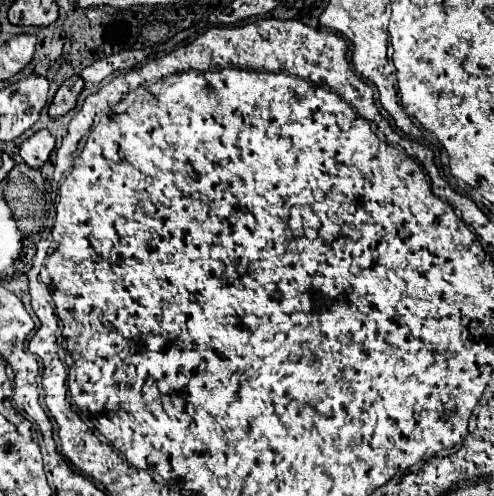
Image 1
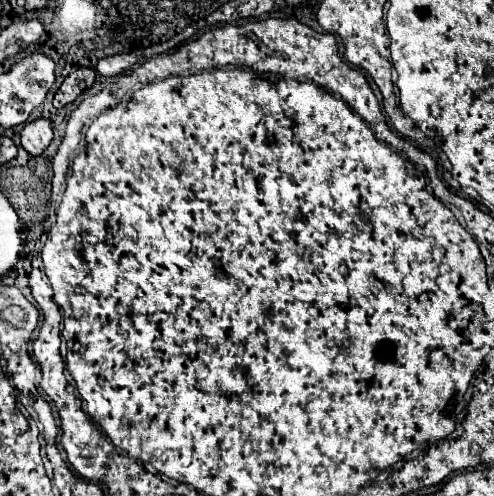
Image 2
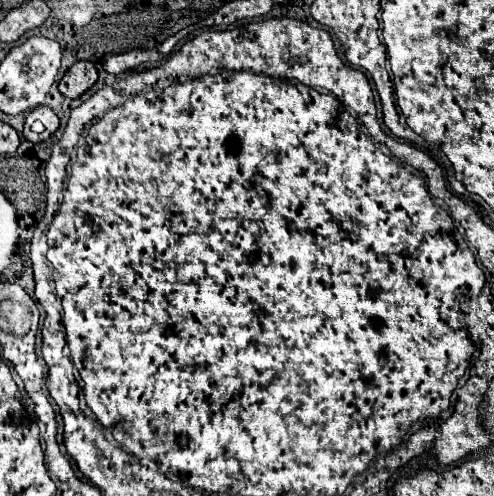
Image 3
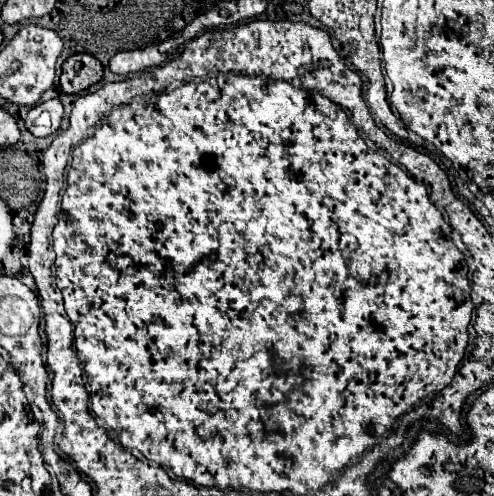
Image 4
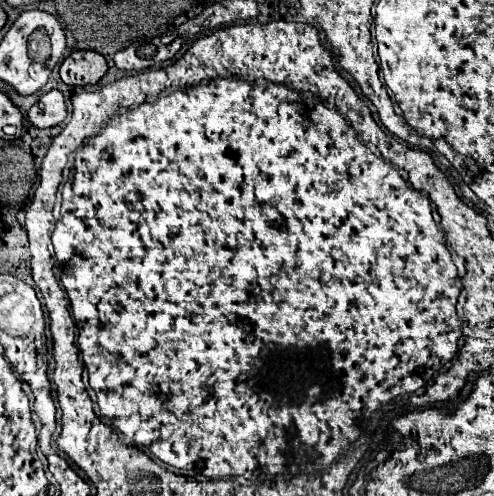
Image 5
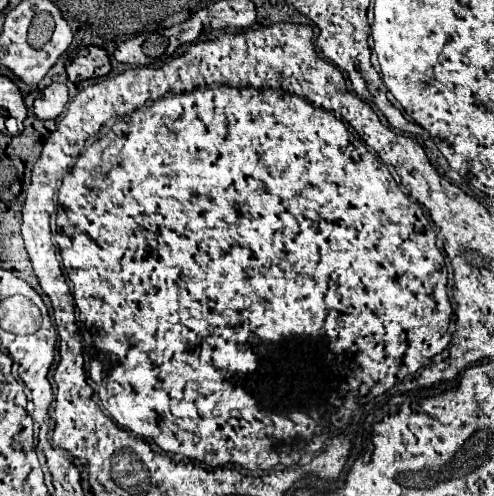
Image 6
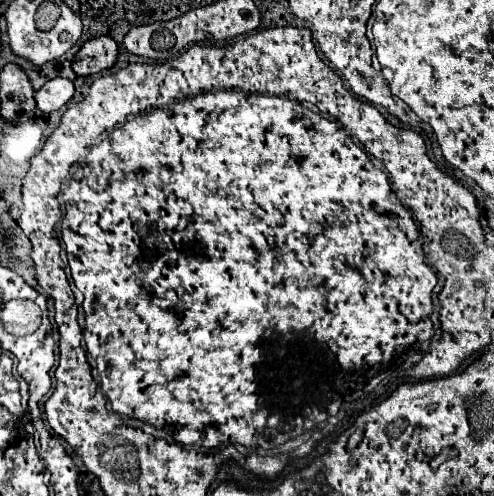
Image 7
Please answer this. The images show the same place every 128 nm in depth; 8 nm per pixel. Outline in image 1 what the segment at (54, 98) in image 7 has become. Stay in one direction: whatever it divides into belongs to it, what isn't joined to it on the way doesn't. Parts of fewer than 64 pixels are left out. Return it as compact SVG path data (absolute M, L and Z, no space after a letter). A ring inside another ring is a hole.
M44 128L44 130L34 132L30 138L22 142L20 156L30 168L38 168L48 160L52 148L54 148L54 136Z

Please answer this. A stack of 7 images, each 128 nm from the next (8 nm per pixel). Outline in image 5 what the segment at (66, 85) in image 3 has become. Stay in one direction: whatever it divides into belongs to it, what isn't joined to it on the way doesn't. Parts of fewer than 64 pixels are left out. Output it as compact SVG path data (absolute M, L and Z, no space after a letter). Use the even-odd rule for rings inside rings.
M76 50L60 66L60 78L72 86L96 84L108 72L108 64L100 52Z

